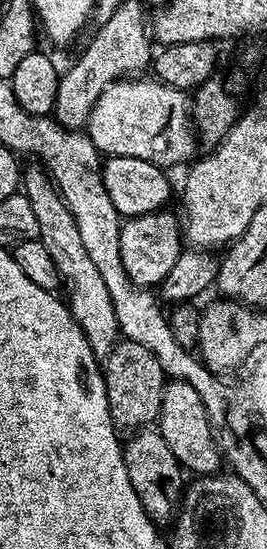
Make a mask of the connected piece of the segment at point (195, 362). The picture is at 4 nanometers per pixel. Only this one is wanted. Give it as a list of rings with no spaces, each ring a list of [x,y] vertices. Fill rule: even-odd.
[[[36,115],[34,125],[38,127],[32,133],[32,147],[38,147],[34,157],[43,163],[70,209],[75,225],[78,226],[78,233],[81,234],[82,245],[110,290],[121,336],[150,349],[158,358],[165,376],[177,382],[188,383],[202,398],[206,409],[212,409],[216,403],[222,407],[230,407],[232,398],[238,395],[237,390],[220,380],[223,378],[204,366],[191,350],[176,342],[169,318],[160,309],[162,305],[159,298],[149,288],[137,286],[126,273],[120,247],[122,216],[117,213],[110,195],[106,193],[100,173],[102,157],[92,139],[81,130],[62,126],[53,116]]]

